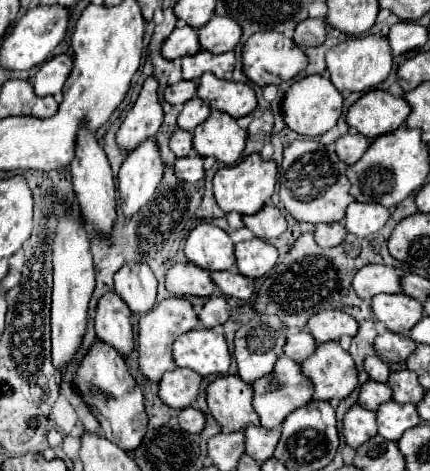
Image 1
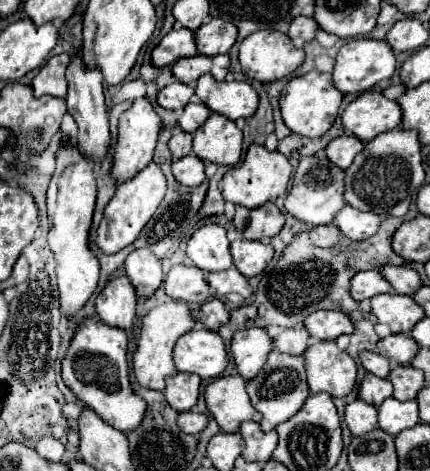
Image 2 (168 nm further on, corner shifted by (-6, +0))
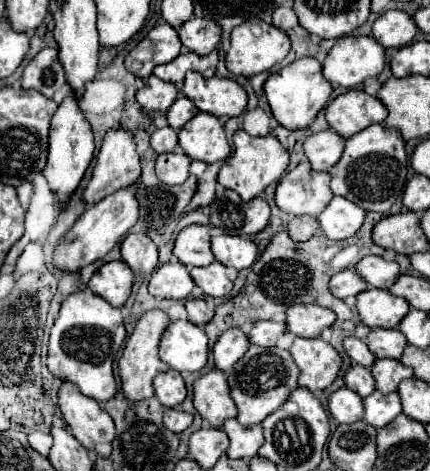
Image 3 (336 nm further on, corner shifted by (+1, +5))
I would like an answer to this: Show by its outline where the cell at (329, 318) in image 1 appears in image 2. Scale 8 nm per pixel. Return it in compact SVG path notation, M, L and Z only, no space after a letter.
M316 310L306 320L308 334L316 340L336 340L340 334L352 334L350 318L340 310Z

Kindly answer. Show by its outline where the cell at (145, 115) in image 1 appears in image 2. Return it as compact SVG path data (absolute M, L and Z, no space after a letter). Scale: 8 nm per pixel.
M138 98L130 106L130 110L126 110L120 116L118 138L116 138L116 144L114 144L114 156L112 156L112 168L110 168L110 174L116 180L116 184L122 184L122 182L134 178L140 170L144 170L152 162L158 130L160 130L160 118L146 98Z

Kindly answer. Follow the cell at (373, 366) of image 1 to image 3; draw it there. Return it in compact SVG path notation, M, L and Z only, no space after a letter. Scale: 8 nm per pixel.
M347 337L345 339L345 351L349 353L349 357L353 359L353 363L357 365L363 365L363 367L371 367L375 363L373 359L373 353L369 351L369 347L357 339L357 337Z

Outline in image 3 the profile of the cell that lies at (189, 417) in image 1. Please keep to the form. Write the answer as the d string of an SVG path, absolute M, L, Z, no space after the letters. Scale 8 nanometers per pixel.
M175 407L175 409L165 409L163 423L165 423L165 427L171 429L173 433L183 433L185 429L191 427L193 415L191 415L191 413L185 413L185 411L179 409L179 407Z

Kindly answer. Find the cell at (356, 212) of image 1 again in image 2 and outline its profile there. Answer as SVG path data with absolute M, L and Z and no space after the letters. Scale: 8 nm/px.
M346 204L336 214L334 226L338 226L338 230L350 240L366 240L378 230L380 218L372 212L362 212L362 210L356 210Z

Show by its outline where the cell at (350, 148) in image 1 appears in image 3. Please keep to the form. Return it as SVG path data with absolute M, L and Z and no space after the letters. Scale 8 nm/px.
M327 129L321 133L313 133L305 141L305 155L309 157L315 171L329 171L341 159L343 147L345 139L339 133Z

